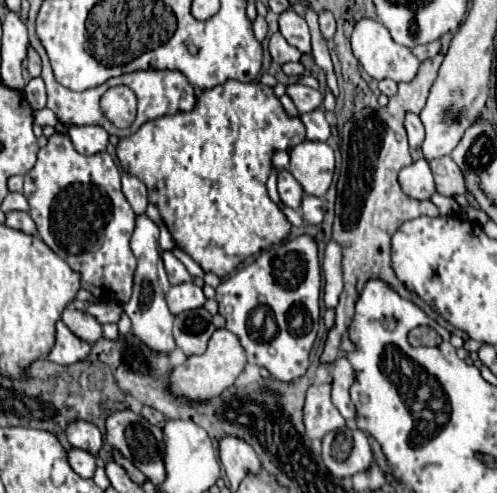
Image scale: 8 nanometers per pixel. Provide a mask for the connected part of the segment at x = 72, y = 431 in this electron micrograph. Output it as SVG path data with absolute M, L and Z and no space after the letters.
M73 420L67 426L67 440L71 446L87 450L91 454L97 454L103 446L103 436L101 436L99 428L85 420Z

